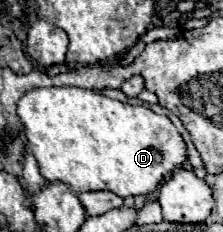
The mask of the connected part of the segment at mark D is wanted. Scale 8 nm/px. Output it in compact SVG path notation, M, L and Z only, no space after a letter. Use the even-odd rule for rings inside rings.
M36 88L18 100L18 116L26 128L28 144L38 160L40 174L48 182L64 182L74 194L110 190L120 198L152 194L160 182L188 160L180 132L166 116L154 114L146 106L126 104L84 88Z

